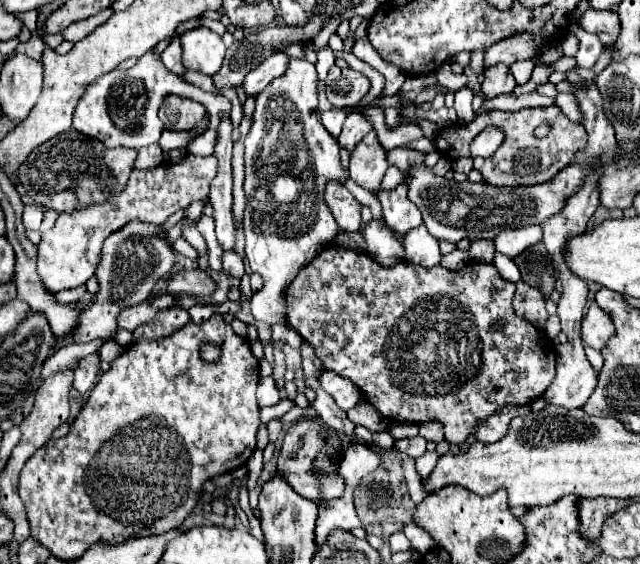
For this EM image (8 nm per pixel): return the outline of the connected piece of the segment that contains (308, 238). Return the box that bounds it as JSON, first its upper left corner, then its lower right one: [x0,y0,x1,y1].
[244,58,348,326]

